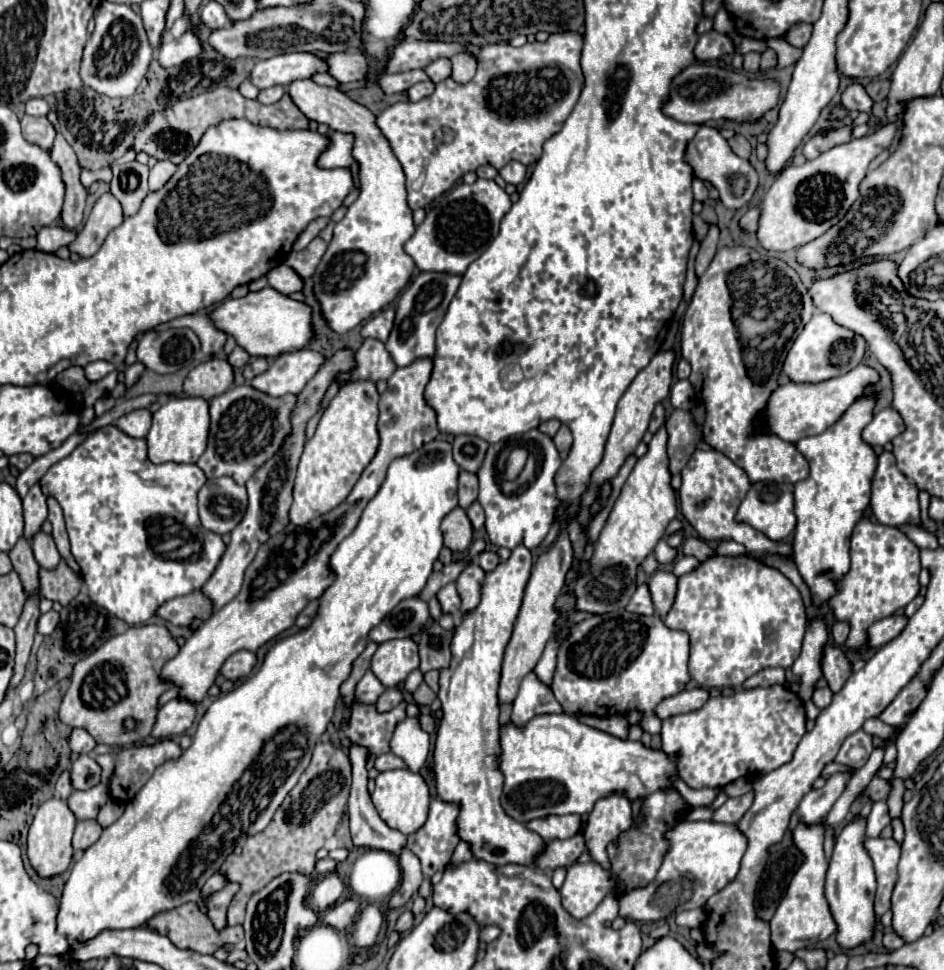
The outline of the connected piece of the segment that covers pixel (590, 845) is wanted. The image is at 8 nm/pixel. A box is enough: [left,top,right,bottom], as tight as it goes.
[584,792,632,868]

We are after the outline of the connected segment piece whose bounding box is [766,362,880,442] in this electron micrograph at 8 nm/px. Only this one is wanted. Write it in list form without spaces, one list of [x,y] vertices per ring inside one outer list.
[[[862,362],[852,372],[846,372],[836,380],[824,380],[820,384],[788,382],[778,390],[774,390],[774,394],[768,400],[768,408],[766,408],[768,428],[772,430],[772,434],[776,434],[786,442],[796,442],[804,436],[820,434],[832,424],[836,424],[836,420],[844,416],[844,412],[856,402],[856,398],[864,396],[868,388],[876,386],[878,382],[880,382],[880,374]]]

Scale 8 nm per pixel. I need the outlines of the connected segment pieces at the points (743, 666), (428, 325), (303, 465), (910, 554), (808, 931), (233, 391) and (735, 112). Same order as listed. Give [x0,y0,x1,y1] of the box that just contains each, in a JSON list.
[[664,556,806,690],[386,272,460,366],[290,380,380,526],[830,518,920,650],[770,822,836,952],[198,384,296,484],[664,64,780,124]]

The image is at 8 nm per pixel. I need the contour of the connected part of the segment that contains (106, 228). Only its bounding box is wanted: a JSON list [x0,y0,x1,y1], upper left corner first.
[68,192,124,258]

